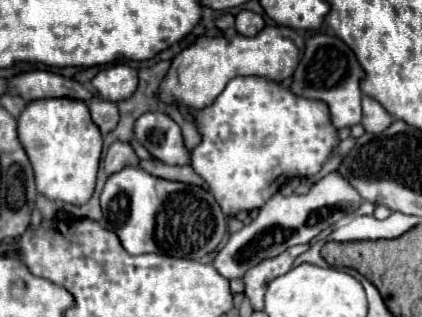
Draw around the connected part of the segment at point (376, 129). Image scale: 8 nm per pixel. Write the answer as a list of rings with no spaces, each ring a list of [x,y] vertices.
[[[363,96],[363,126],[367,132],[379,134],[393,122],[393,116],[373,98]]]

